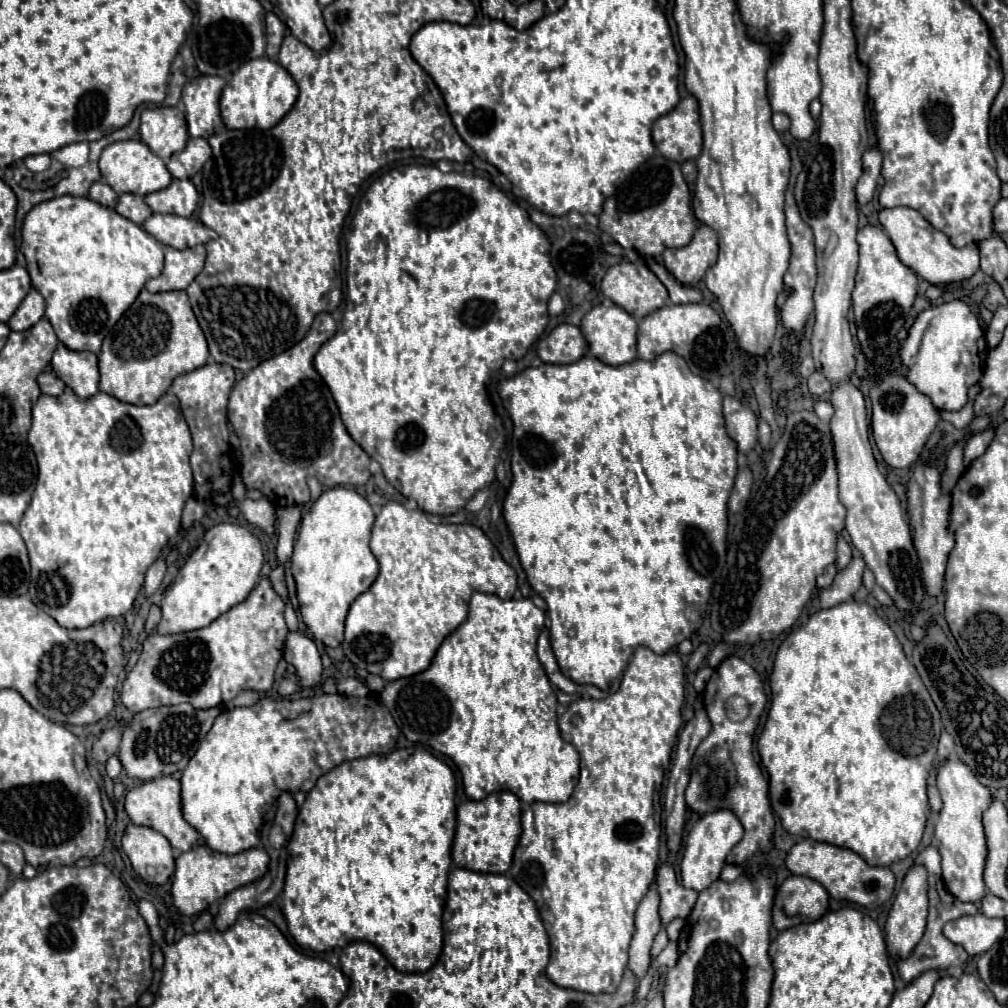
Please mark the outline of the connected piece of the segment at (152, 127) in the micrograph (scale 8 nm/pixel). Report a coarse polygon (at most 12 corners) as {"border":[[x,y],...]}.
{"border":[[180,106],[142,110],[140,136],[166,162],[190,138]]}

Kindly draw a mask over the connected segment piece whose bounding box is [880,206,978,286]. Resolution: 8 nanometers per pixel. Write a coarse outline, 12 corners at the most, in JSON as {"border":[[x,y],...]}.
{"border":[[912,208],[880,210],[902,264],[934,286],[978,270],[978,248],[954,248]]}

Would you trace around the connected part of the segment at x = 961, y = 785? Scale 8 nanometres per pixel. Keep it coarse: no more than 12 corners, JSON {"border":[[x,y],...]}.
{"border":[[958,760],[938,770],[932,844],[946,890],[980,902],[992,792]]}

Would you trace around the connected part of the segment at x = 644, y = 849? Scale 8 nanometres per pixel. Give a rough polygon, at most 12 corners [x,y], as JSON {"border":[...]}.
{"border":[[636,648],[560,716],[568,802],[523,812],[512,878],[548,978],[614,992],[658,862],[654,782],[684,665]]}

